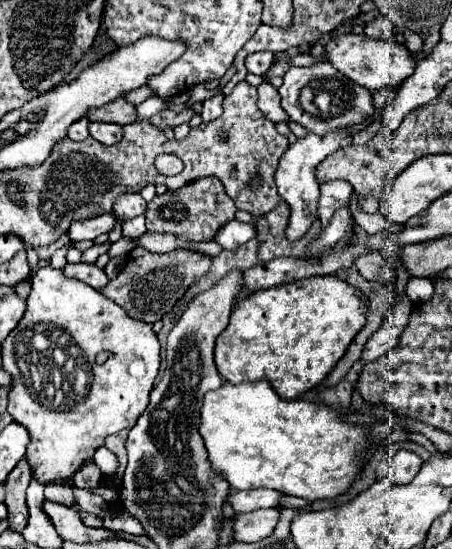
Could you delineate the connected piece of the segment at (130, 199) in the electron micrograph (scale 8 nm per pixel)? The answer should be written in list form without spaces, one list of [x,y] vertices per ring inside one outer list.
[[[122,193],[114,203],[114,215],[122,221],[134,219],[136,215],[142,215],[146,211],[146,201],[140,193]]]

